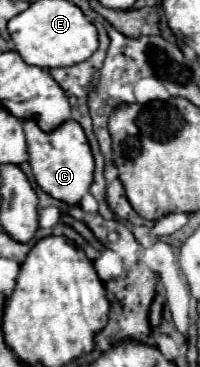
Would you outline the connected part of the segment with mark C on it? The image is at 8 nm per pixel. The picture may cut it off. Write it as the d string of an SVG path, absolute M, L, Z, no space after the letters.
M30 116L24 120L24 132L28 142L28 162L38 186L56 200L78 204L88 192L94 174L94 156L80 124L76 124L76 120L66 120L52 132L44 132L38 126L38 118Z

